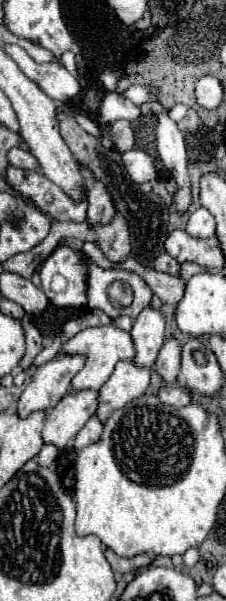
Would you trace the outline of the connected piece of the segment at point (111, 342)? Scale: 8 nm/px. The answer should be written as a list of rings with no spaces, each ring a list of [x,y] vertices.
[[[113,324],[81,330],[79,334],[75,334],[71,340],[67,340],[63,344],[61,352],[67,356],[73,356],[73,354],[85,356],[85,366],[71,380],[71,390],[69,390],[71,394],[77,394],[81,390],[99,390],[107,382],[107,378],[111,376],[117,362],[133,360],[133,356],[135,356],[135,348],[131,348],[131,336]]]

